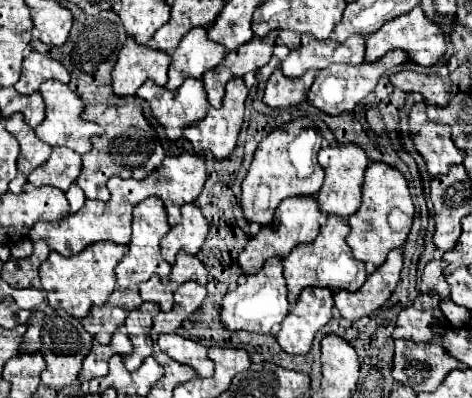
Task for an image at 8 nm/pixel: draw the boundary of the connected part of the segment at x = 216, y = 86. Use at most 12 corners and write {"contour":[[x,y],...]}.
{"contour":[[217,68],[205,72],[207,100],[213,108],[221,106],[225,84]]}

